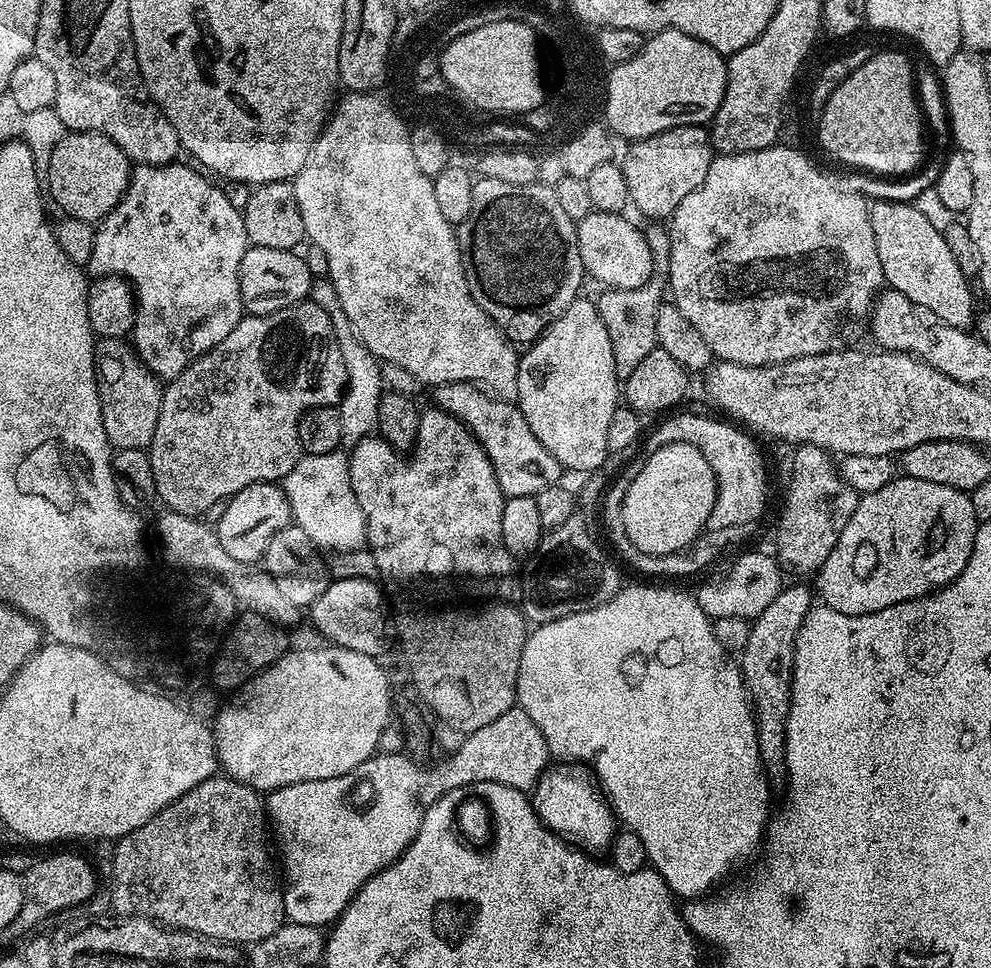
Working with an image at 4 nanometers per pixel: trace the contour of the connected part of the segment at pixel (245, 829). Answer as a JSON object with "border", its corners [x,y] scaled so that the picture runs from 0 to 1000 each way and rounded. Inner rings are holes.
{"border":[[[229,800],[214,802],[172,829],[151,849],[116,869],[113,934],[121,941],[118,943],[148,946],[169,958],[199,963],[213,971],[225,973],[229,967],[272,969],[286,957],[289,947],[285,905],[280,889],[279,893],[274,889],[270,864],[272,868],[272,851],[263,819]]]}

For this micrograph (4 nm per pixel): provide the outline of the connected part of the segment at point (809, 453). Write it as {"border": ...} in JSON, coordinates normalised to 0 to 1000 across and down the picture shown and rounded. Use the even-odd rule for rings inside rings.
{"border":[[[809,459],[800,466],[799,472],[801,486],[793,498],[795,509],[791,512],[791,526],[781,546],[783,574],[792,588],[822,593],[829,581],[834,581],[838,568],[842,568],[842,560],[846,560],[850,548],[854,548],[854,539],[858,539],[858,531],[862,531],[869,509],[863,508],[849,494],[836,464]]]}

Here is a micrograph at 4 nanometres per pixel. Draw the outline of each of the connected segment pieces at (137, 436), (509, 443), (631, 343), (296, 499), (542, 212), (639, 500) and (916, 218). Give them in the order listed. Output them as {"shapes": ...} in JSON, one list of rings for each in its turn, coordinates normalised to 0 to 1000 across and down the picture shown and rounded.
{"shapes":[[[[101,349],[95,355],[97,375],[97,398],[101,404],[103,419],[103,440],[107,440],[107,452],[114,464],[149,464],[155,452],[155,440],[159,440],[159,424],[165,406],[163,394],[141,373],[137,361],[125,349]]],[[[470,395],[442,397],[438,405],[439,420],[465,434],[478,448],[486,465],[490,465],[503,494],[503,502],[509,507],[510,513],[540,513],[547,506],[566,499],[567,485],[563,473],[559,473],[559,469],[555,469],[555,465],[551,465],[551,461],[539,452],[535,436],[531,436],[527,424],[518,414],[506,413],[487,400]]],[[[659,287],[653,293],[640,300],[614,300],[610,306],[600,307],[599,313],[607,334],[612,337],[612,345],[616,345],[616,357],[620,362],[620,382],[623,394],[629,395],[640,386],[644,374],[656,366],[656,362],[664,358],[662,349],[662,330],[664,320],[672,306],[672,298],[665,288]]],[[[340,465],[333,469],[304,470],[297,486],[293,486],[293,490],[287,493],[285,503],[293,519],[298,544],[309,548],[313,560],[317,560],[317,564],[323,567],[332,592],[345,599],[362,595],[375,597],[380,594],[380,590],[377,572],[371,564],[371,540],[365,531],[365,523],[361,521],[361,513],[357,510],[357,502],[353,500],[351,471],[345,468]]],[[[484,184],[476,191],[478,209],[474,213],[474,221],[460,236],[460,249],[464,255],[464,265],[468,272],[468,282],[474,295],[474,304],[482,316],[486,316],[488,323],[493,326],[509,343],[509,346],[522,357],[532,357],[538,355],[554,337],[560,333],[586,305],[585,296],[591,290],[591,282],[587,275],[587,262],[583,262],[583,242],[581,241],[582,228],[576,227],[567,217],[563,209],[563,200],[556,190],[546,190],[544,188],[535,192],[519,192],[515,188],[503,188],[503,184]]],[[[676,457],[649,472],[650,480],[642,488],[639,496],[633,497],[632,514],[628,514],[628,543],[644,568],[657,574],[671,574],[689,570],[711,549],[716,531],[723,522],[723,491],[712,477],[712,469],[696,457]]],[[[885,207],[876,216],[893,294],[914,304],[920,314],[934,316],[934,320],[947,324],[951,333],[976,340],[983,331],[981,298],[956,246],[936,228],[935,221],[924,213],[920,209]]]]}

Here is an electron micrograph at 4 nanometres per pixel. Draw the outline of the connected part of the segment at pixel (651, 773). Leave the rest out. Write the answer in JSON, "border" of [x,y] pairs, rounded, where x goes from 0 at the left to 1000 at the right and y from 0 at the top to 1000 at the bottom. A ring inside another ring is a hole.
{"border":[[[650,601],[654,603],[638,603],[627,606],[625,612],[620,614],[620,618],[616,618],[612,622],[607,622],[607,626],[599,626],[595,630],[587,630],[583,634],[575,634],[571,638],[563,638],[559,643],[551,643],[544,647],[538,648],[533,654],[533,662],[529,665],[527,671],[527,680],[525,681],[525,691],[523,692],[523,700],[521,701],[521,721],[524,730],[528,731],[531,738],[535,738],[535,742],[539,742],[539,746],[543,750],[543,754],[547,754],[547,758],[553,768],[554,778],[558,782],[563,782],[569,787],[584,787],[587,790],[595,791],[599,799],[600,805],[603,807],[604,813],[607,815],[608,821],[612,823],[616,832],[621,846],[625,848],[633,858],[640,861],[641,864],[652,874],[652,882],[654,883],[654,893],[662,898],[663,903],[672,911],[672,915],[678,920],[679,927],[687,928],[691,931],[710,928],[715,925],[714,921],[747,887],[755,888],[759,883],[762,885],[768,879],[769,867],[771,865],[775,848],[777,846],[777,838],[775,839],[775,818],[777,819],[777,811],[775,802],[771,799],[771,792],[767,786],[765,779],[765,754],[763,753],[763,737],[759,733],[759,725],[755,721],[755,711],[751,707],[751,697],[747,695],[747,687],[731,669],[726,666],[721,659],[721,651],[719,642],[708,630],[708,626],[704,626],[701,615],[685,612],[682,607],[661,607],[661,602]]]}

